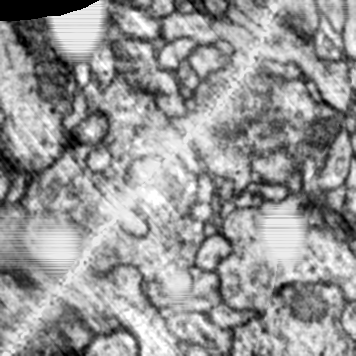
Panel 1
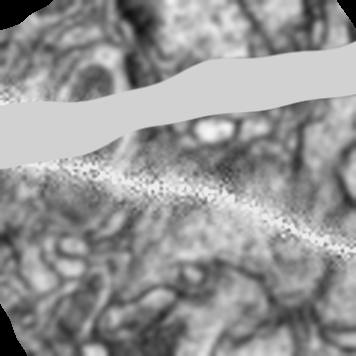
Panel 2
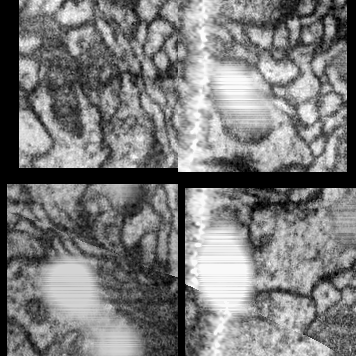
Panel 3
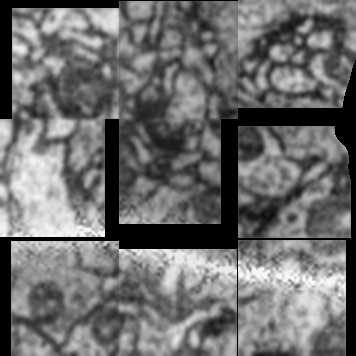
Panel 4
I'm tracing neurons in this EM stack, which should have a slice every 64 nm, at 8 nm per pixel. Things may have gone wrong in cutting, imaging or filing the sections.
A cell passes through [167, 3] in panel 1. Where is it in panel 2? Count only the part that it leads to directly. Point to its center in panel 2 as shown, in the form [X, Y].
[5, 299]

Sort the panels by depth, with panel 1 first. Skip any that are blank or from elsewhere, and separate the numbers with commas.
1, 2, 3, 4

